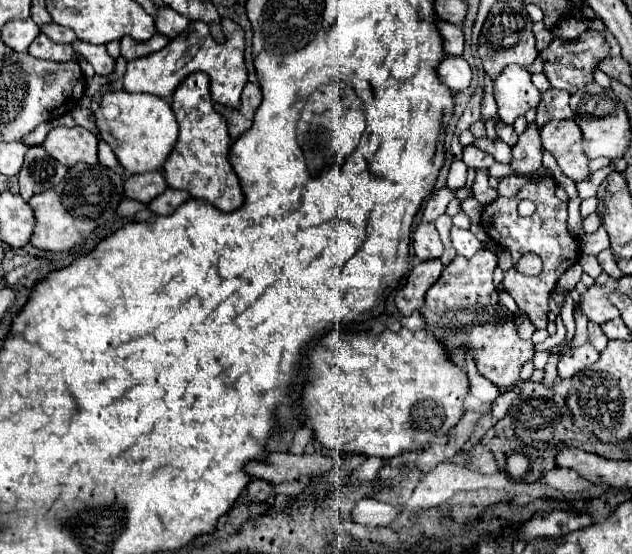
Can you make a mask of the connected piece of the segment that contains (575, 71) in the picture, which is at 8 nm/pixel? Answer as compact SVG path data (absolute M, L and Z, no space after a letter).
M585 30L575 40L553 38L551 44L543 52L539 52L539 56L543 60L543 74L547 76L547 80L551 82L551 86L559 88L559 90L567 90L569 94L573 94L579 88L583 88L587 82L593 80L591 72L595 70L595 66L597 66L597 62L601 58L609 56L609 46L607 46L605 38L599 32Z

